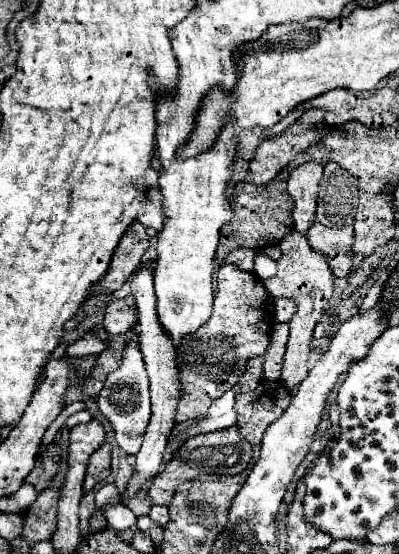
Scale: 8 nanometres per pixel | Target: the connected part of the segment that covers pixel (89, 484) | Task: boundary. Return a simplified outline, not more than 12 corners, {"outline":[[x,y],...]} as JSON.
{"outline":[[110,445],[92,453],[84,493],[110,473]]}

